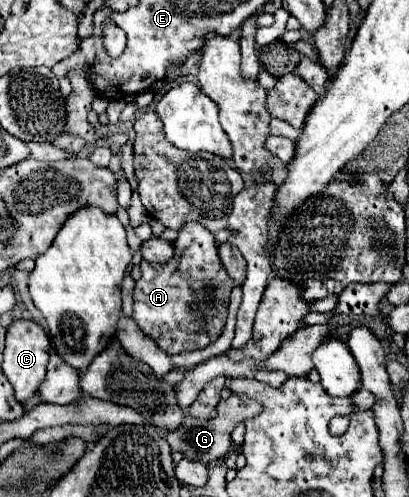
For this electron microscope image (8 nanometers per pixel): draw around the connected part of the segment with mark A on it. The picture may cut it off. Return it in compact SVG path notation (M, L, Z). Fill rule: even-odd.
M187 222L179 230L179 238L173 242L173 248L175 256L167 264L141 262L141 278L135 282L133 292L133 320L167 354L205 348L207 344L215 342L225 326L229 294L233 288L233 280L229 280L227 270L217 256L215 236L203 226ZM209 282L215 286L217 306L213 306L213 312L205 312L207 320L205 324L201 324L199 314L195 314L197 310L201 310L201 304L197 300L201 288Z

